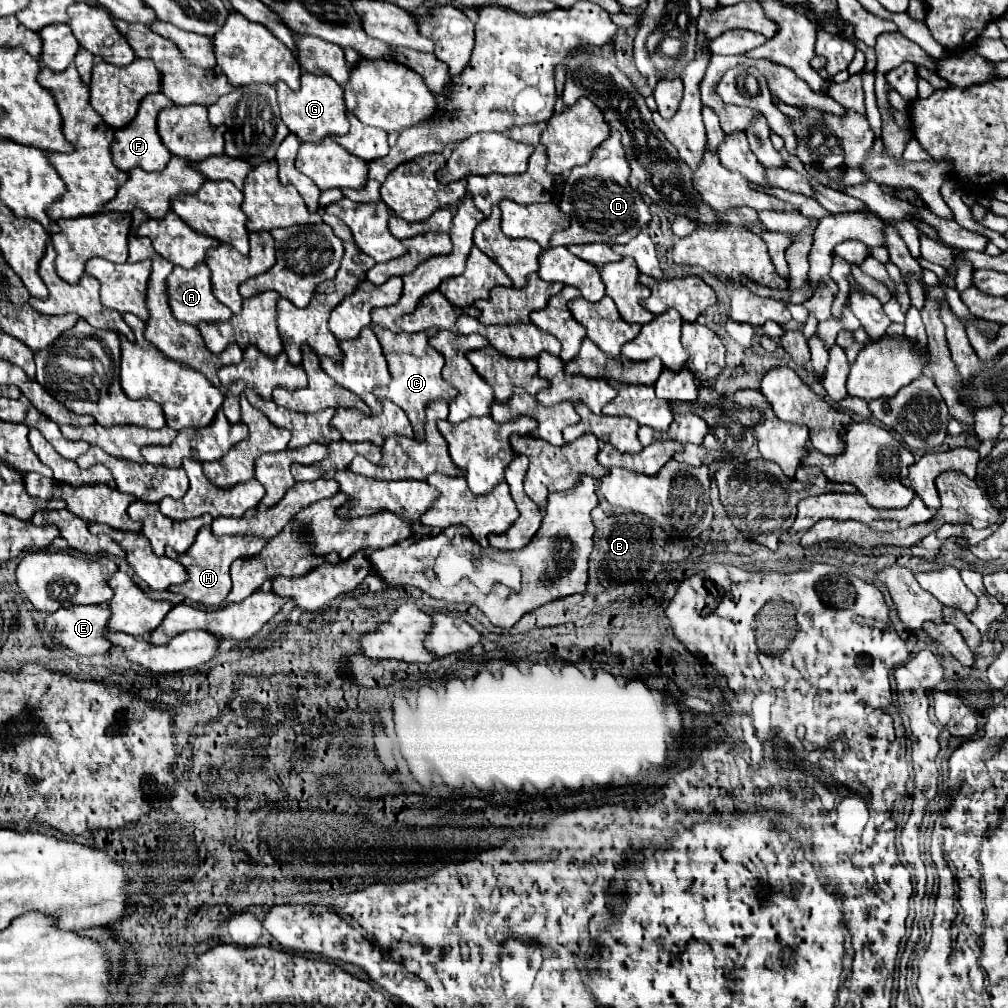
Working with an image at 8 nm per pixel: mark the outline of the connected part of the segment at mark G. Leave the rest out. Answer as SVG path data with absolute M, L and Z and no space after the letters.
M304 72L300 82L302 82L302 88L298 92L290 90L284 82L276 82L280 114L288 130L304 142L316 142L330 134L346 134L350 128L350 122L346 118L344 90L330 76L316 76L316 74Z

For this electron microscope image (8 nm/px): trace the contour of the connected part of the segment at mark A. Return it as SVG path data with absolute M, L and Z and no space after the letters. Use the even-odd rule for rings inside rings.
M198 264L190 270L176 266L172 270L172 274L166 278L166 294L168 294L168 304L170 310L174 314L176 320L186 322L186 324L198 324L200 320L228 320L230 318L230 310L216 300L216 296L212 294L212 284L210 284L210 270L206 264Z

